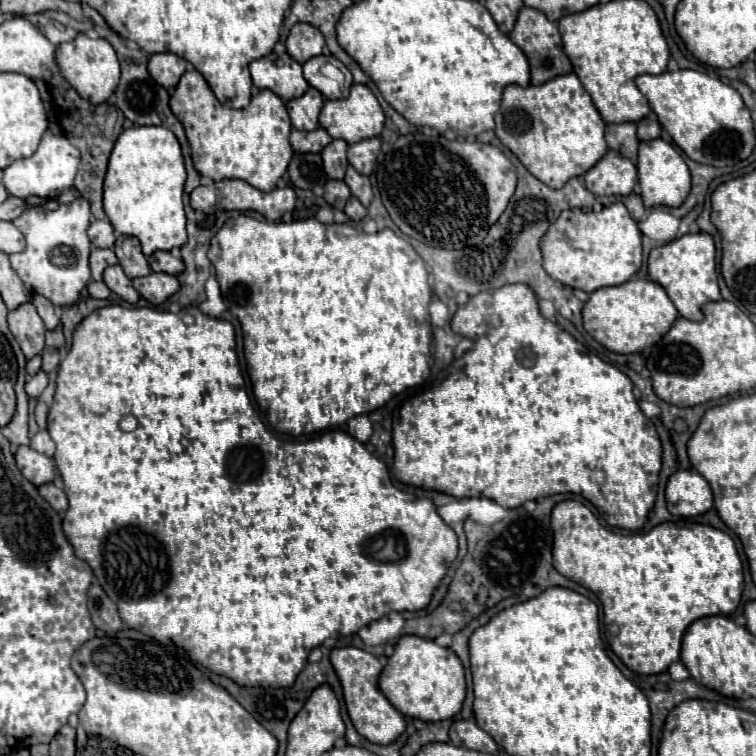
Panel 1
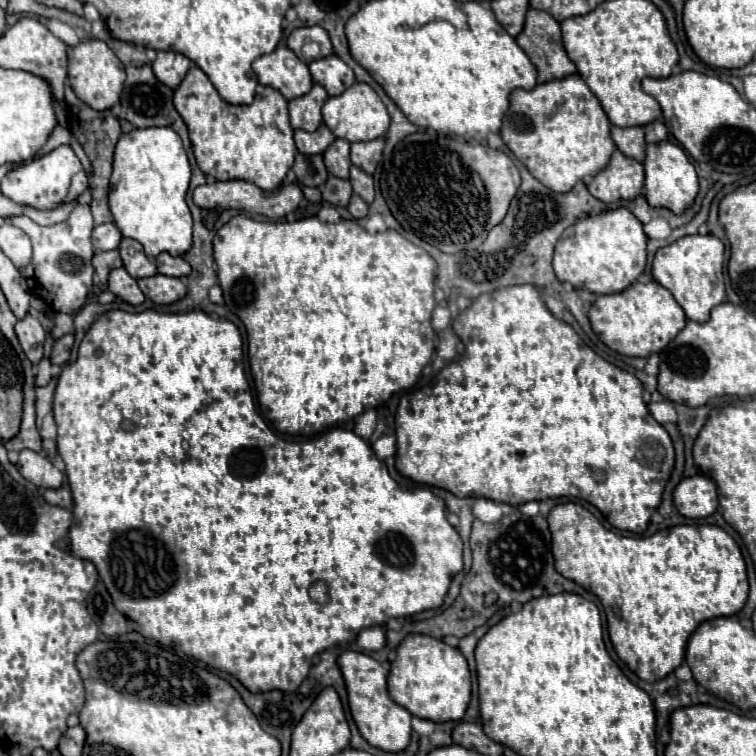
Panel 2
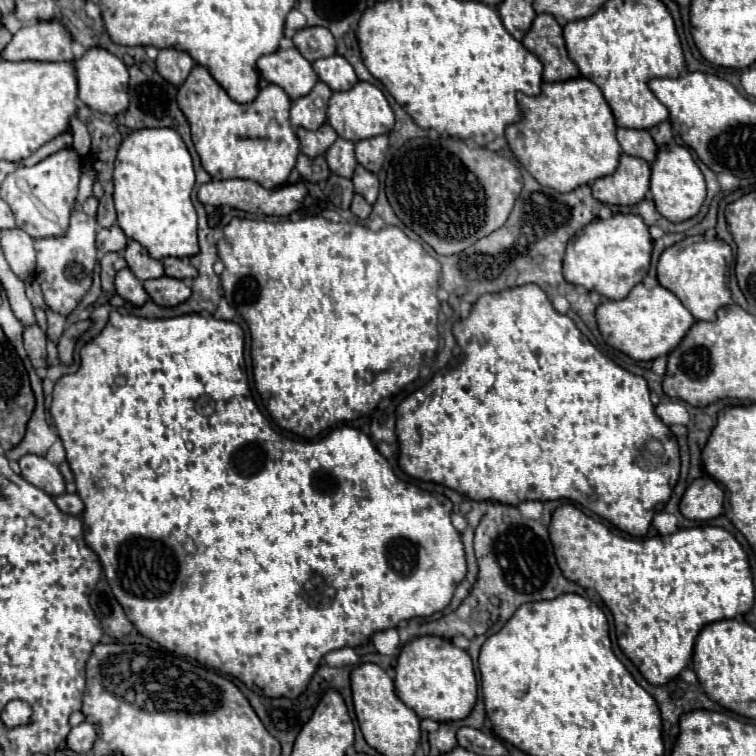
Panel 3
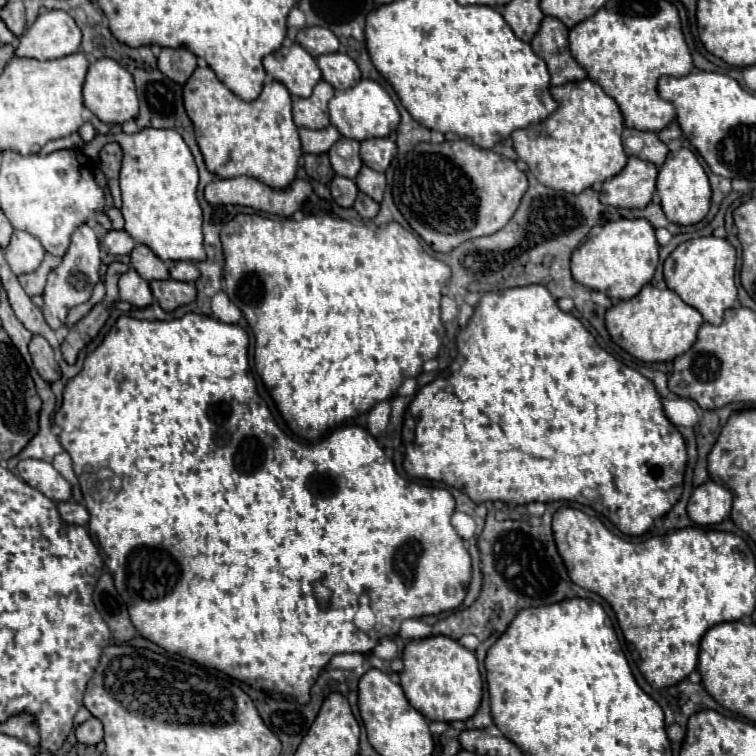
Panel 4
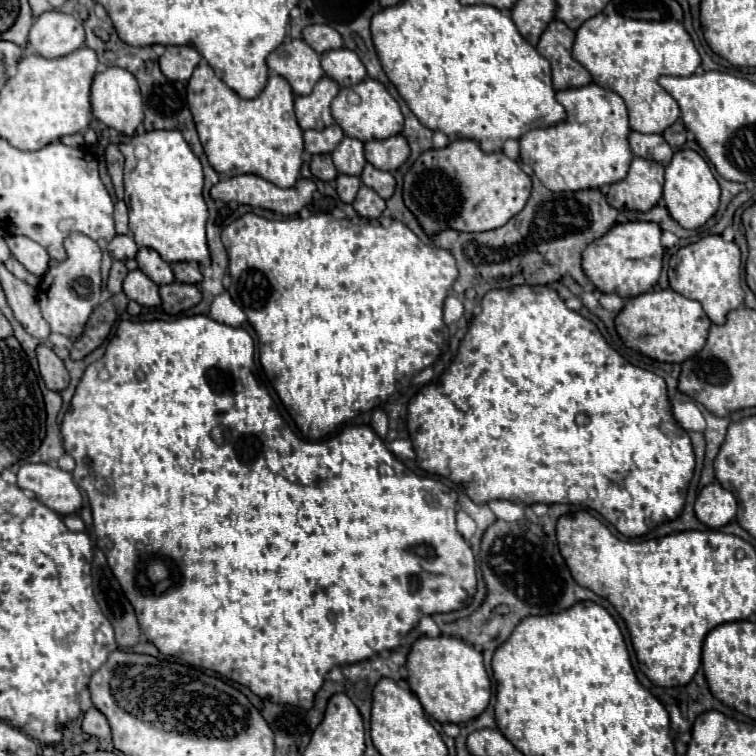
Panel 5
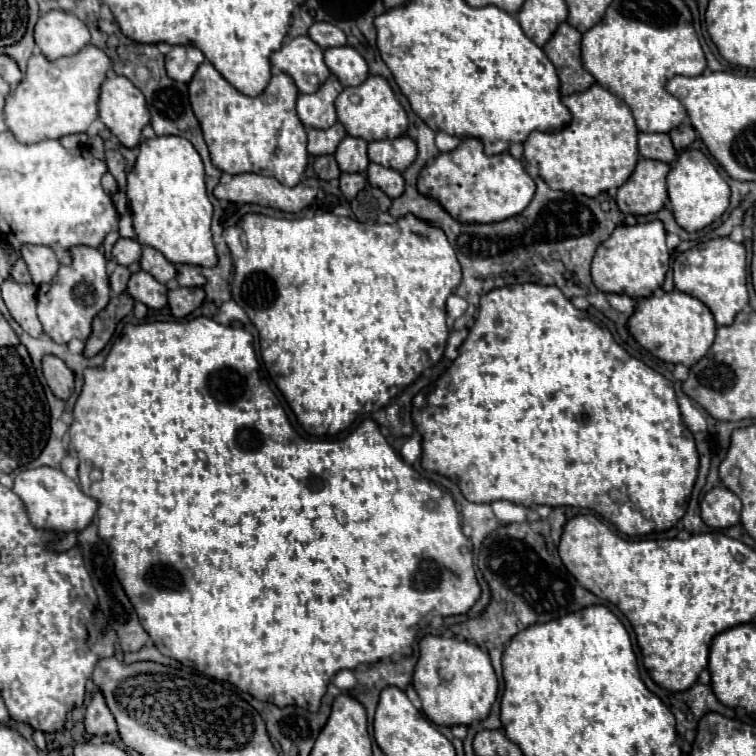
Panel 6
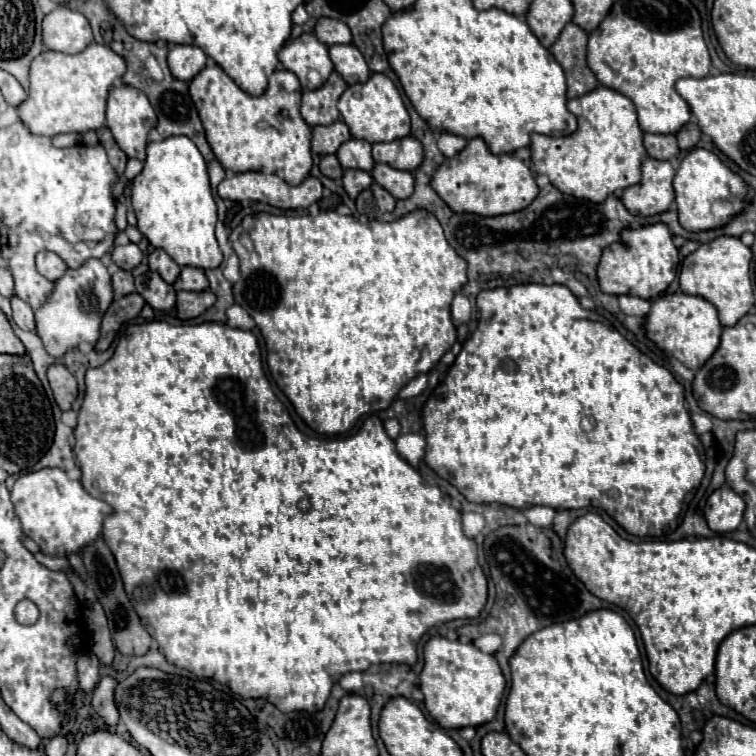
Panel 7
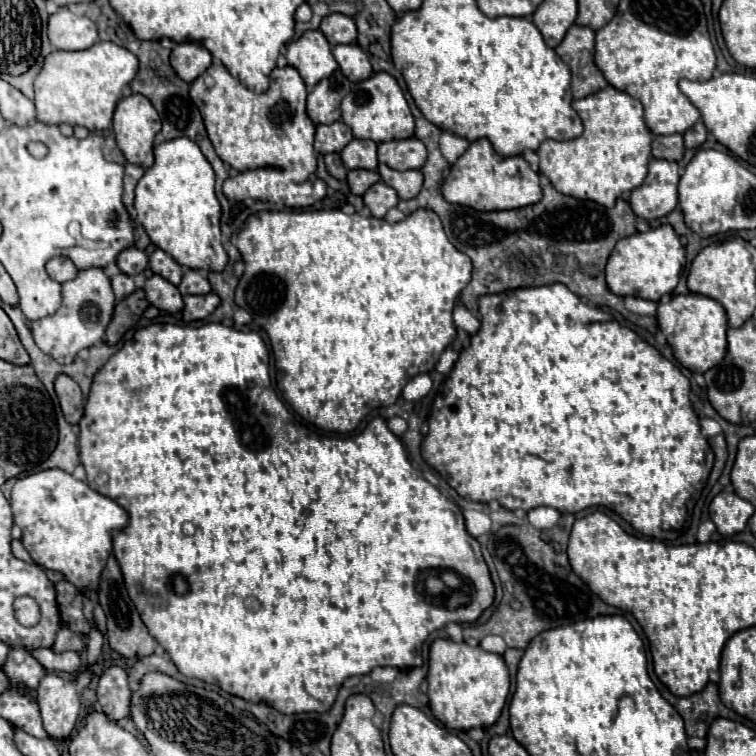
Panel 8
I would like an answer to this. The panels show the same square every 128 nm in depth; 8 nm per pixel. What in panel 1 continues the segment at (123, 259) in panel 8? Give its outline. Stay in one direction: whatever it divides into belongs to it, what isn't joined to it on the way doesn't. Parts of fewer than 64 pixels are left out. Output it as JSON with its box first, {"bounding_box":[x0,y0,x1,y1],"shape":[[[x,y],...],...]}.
{"bounding_box":[88,220,116,248],"shape":[[[94,220],[88,228],[88,238],[96,248],[112,248],[116,234],[110,220]]]}

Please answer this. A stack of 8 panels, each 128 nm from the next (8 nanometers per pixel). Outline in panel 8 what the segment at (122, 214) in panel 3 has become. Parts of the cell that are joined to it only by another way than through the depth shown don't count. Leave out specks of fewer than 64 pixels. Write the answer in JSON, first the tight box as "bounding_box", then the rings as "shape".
{"bounding_box":[136,138,228,272],"shape":[[[174,138],[154,148],[156,160],[136,186],[136,220],[144,226],[150,240],[166,250],[180,266],[194,270],[222,272],[228,254],[222,246],[220,216],[222,208],[214,192],[214,170],[190,138]]]}

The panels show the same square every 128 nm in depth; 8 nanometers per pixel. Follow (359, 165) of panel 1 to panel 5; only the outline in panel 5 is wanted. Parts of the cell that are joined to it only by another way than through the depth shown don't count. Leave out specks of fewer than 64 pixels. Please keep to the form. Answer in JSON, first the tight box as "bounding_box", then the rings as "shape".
{"bounding_box":[364,134,410,170],"shape":[[[402,134],[364,144],[366,160],[378,170],[398,170],[410,156],[410,146]]]}

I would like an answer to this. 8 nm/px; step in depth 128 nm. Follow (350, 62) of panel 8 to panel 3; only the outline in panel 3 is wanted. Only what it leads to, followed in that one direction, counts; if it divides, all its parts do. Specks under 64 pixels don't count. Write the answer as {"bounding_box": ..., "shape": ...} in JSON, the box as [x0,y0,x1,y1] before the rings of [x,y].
{"bounding_box":[312,54,358,92],"shape":[[[334,54],[334,56],[328,56],[328,58],[320,58],[312,66],[314,66],[318,78],[322,82],[326,82],[334,92],[338,92],[338,90],[350,90],[352,86],[358,84],[354,68],[340,54]]]}

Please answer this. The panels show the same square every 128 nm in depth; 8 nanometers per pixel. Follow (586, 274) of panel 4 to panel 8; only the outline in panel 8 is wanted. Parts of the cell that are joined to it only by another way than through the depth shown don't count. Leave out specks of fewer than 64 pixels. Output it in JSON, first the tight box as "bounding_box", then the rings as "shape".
{"bounding_box":[606,224,686,302],"shape":[[[662,224],[644,234],[622,238],[622,242],[616,244],[610,262],[606,264],[606,282],[610,292],[618,296],[638,296],[658,302],[664,294],[670,294],[678,286],[684,264],[686,252],[680,244],[680,236],[670,224]]]}

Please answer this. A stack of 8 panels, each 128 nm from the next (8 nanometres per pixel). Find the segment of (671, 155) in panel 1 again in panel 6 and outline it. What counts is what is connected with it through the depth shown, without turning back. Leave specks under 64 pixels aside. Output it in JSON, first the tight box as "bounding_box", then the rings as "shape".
{"bounding_box":[668,150,730,232],"shape":[[[684,150],[676,166],[668,174],[668,196],[676,222],[686,232],[698,232],[718,220],[730,206],[730,186],[720,176],[718,168],[700,150]]]}

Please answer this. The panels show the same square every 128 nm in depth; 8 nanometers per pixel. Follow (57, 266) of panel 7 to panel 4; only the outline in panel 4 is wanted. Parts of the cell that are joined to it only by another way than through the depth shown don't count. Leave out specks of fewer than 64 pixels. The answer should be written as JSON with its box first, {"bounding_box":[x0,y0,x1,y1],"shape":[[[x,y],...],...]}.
{"bounding_box":[4,230,46,274],"shape":[[[20,230],[12,234],[12,240],[4,250],[4,256],[14,274],[34,272],[40,266],[44,254],[46,254],[44,246],[34,236]]]}

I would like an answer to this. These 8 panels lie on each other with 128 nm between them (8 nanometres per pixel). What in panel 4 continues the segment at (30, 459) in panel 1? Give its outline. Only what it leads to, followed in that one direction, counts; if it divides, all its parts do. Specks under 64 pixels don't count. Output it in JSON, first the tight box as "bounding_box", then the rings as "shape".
{"bounding_box":[17,458,72,504],"shape":[[[30,458],[20,460],[17,465],[17,472],[26,484],[40,490],[46,498],[50,498],[56,504],[72,498],[70,482],[60,472],[56,472],[56,468],[50,462],[30,460]]]}

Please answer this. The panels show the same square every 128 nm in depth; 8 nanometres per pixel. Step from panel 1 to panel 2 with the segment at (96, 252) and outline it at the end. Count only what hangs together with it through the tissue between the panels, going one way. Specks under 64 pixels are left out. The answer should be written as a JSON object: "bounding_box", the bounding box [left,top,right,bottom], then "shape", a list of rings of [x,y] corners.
{"bounding_box":[92,250,122,286],"shape":[[[118,250],[96,252],[94,258],[92,258],[92,264],[94,264],[94,270],[96,270],[98,278],[100,278],[100,284],[106,286],[106,284],[108,284],[108,274],[110,274],[110,270],[120,268],[120,266],[122,266],[122,258],[120,258],[120,252],[118,252]]]}

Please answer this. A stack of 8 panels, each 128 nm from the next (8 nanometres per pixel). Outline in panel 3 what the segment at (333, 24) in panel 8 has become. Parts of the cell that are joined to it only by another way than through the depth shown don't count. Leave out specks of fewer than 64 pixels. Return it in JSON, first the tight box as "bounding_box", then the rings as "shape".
{"bounding_box":[292,26,336,62],"shape":[[[322,26],[302,28],[294,34],[292,40],[294,40],[296,48],[302,52],[302,56],[308,58],[310,62],[324,58],[324,56],[332,56],[336,52],[334,36],[330,34],[330,30],[326,30]]]}

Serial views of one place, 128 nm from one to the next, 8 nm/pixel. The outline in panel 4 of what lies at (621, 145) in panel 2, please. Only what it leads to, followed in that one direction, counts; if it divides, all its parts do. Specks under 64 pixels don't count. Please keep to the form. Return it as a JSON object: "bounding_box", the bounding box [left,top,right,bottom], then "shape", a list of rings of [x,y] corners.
{"bounding_box":[624,128,668,168],"shape":[[[624,128],[624,140],[628,136],[640,136],[644,140],[644,148],[640,152],[636,152],[634,156],[646,160],[646,162],[652,162],[656,164],[658,168],[664,164],[666,160],[666,154],[668,154],[668,146],[654,134],[654,132],[640,132],[640,130],[630,130],[630,128]]]}

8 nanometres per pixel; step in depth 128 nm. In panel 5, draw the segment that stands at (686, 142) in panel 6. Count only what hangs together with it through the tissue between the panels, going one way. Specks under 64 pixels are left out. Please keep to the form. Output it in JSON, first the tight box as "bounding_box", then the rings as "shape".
{"bounding_box":[664,120,686,148],"shape":[[[678,120],[678,122],[674,122],[674,126],[666,128],[664,138],[672,148],[682,148],[684,142],[686,142],[686,126],[684,126],[684,122]]]}

